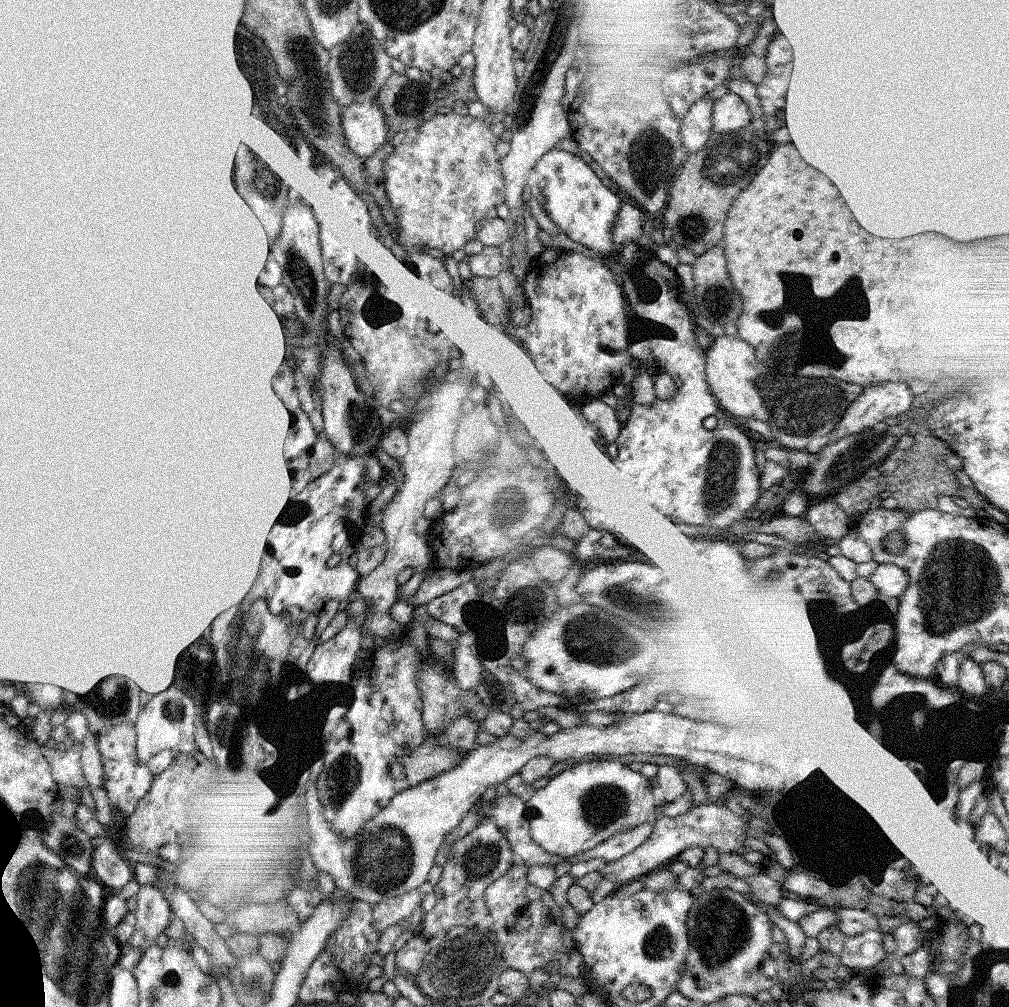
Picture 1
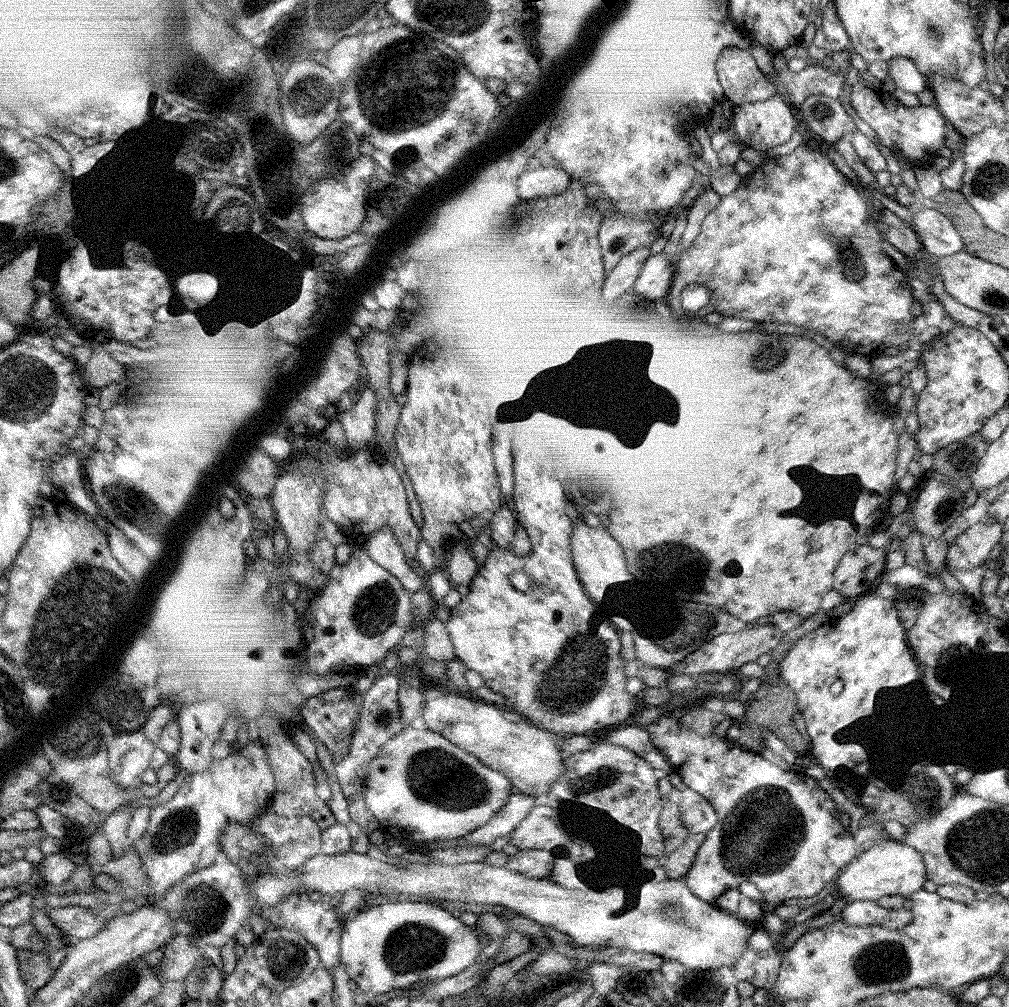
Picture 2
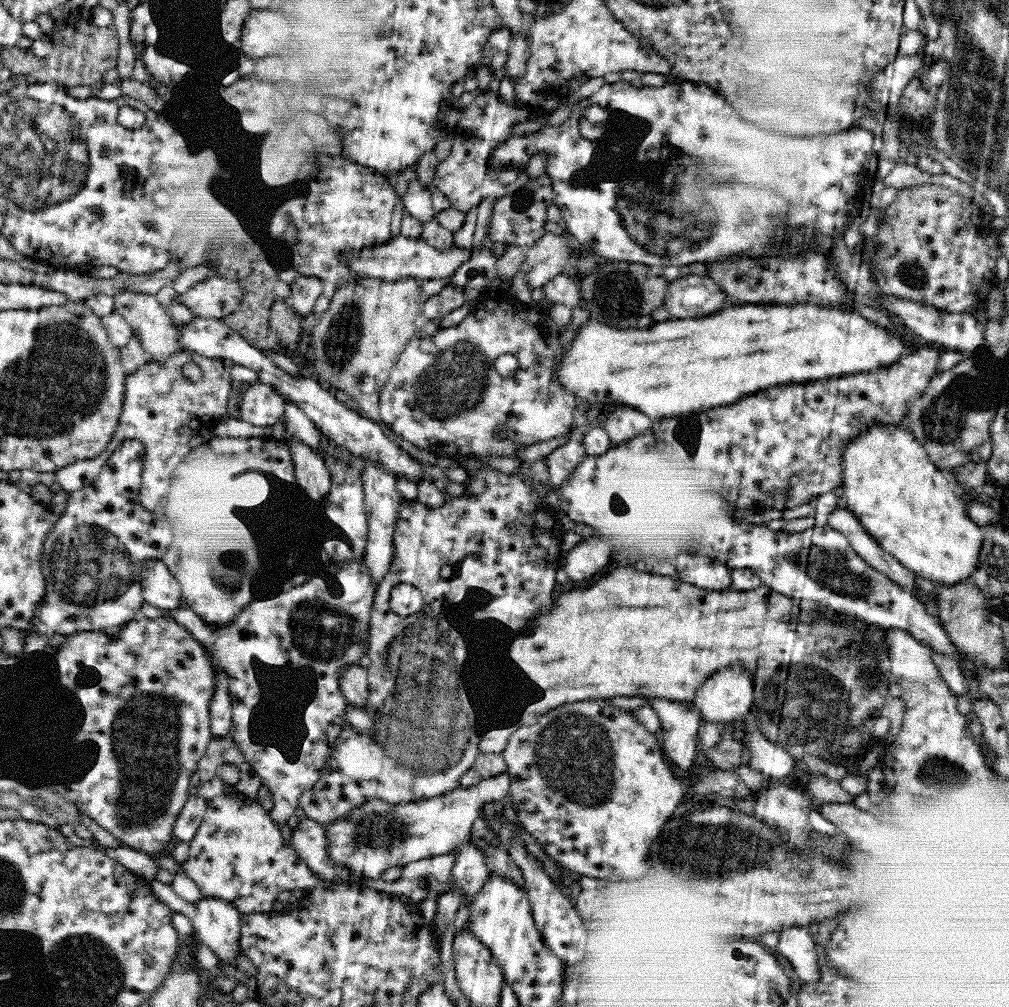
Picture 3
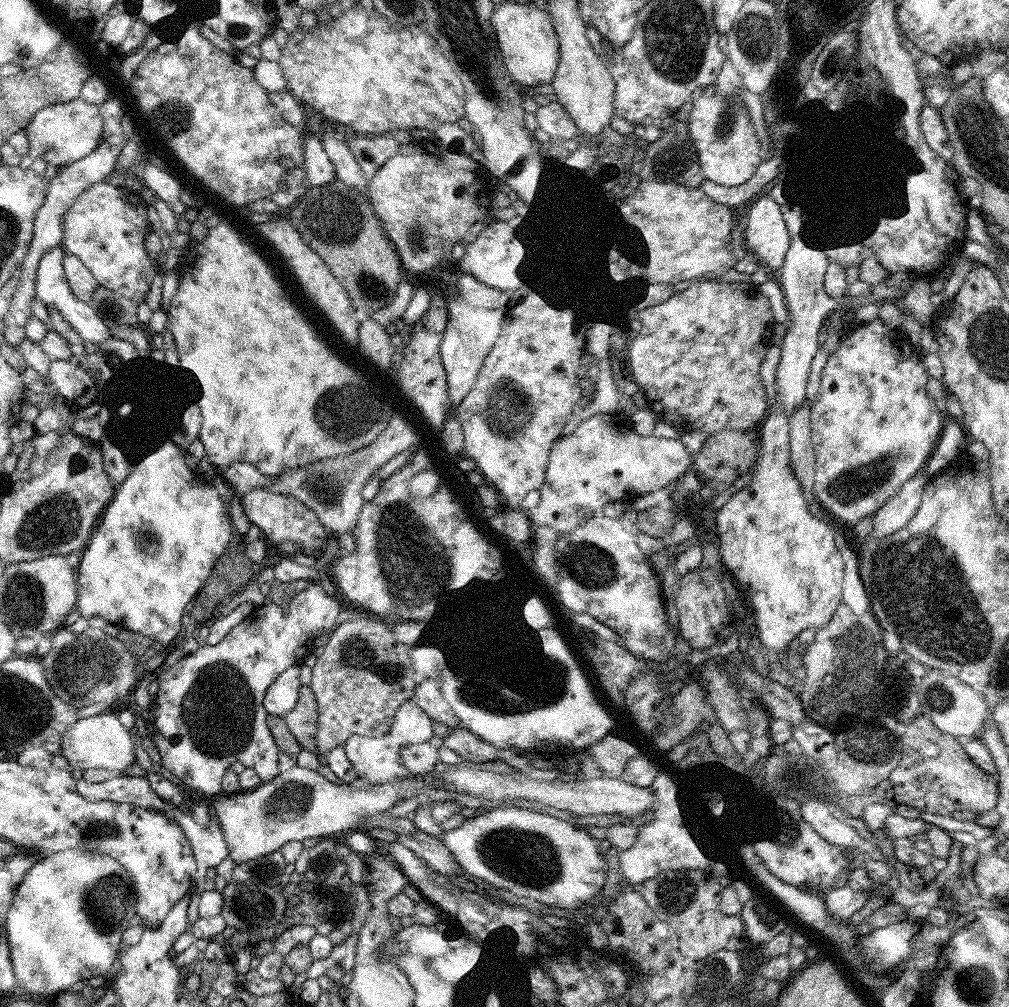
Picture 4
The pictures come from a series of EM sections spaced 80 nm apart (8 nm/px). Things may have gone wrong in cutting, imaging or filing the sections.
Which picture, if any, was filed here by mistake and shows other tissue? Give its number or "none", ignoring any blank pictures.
3

